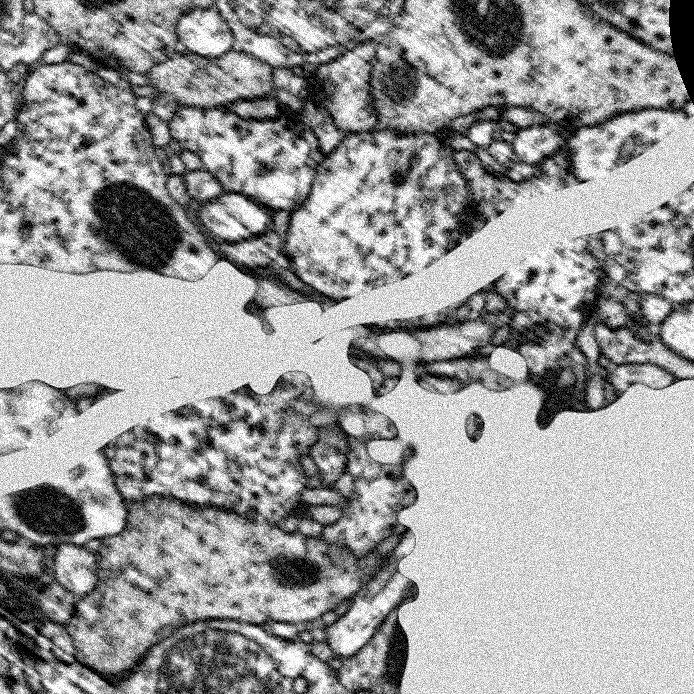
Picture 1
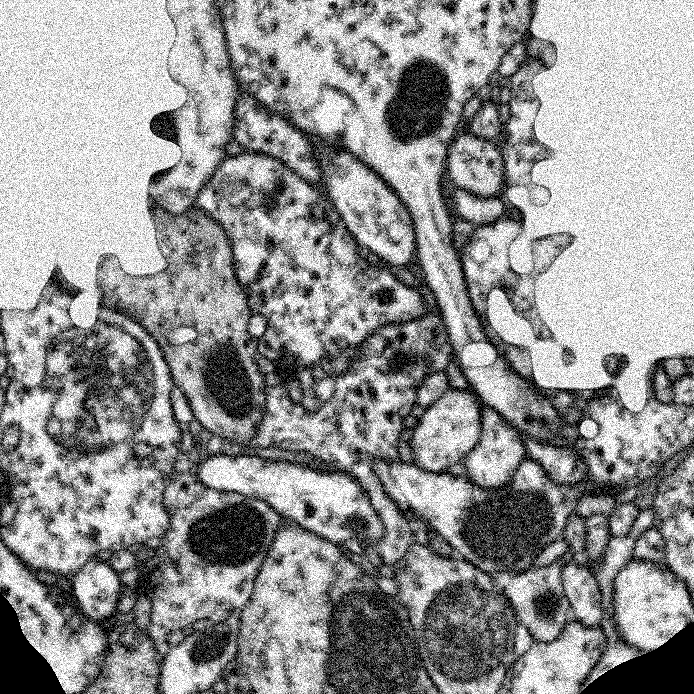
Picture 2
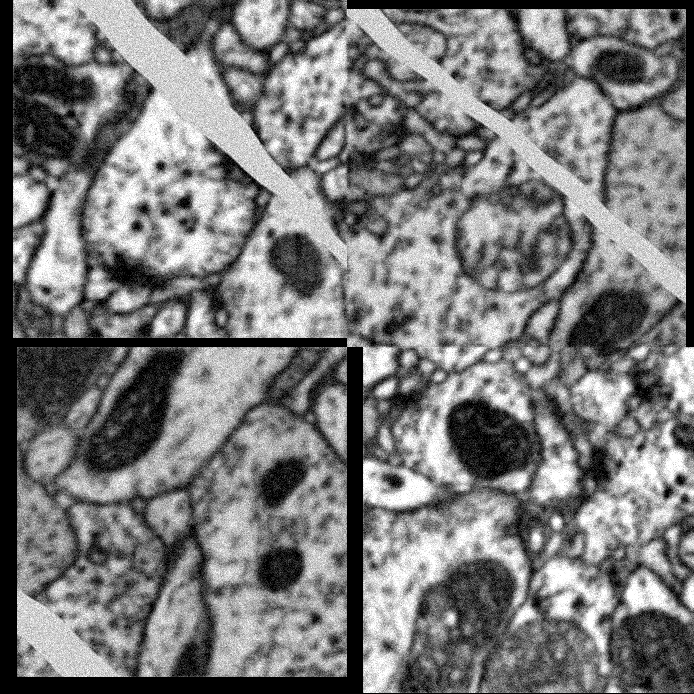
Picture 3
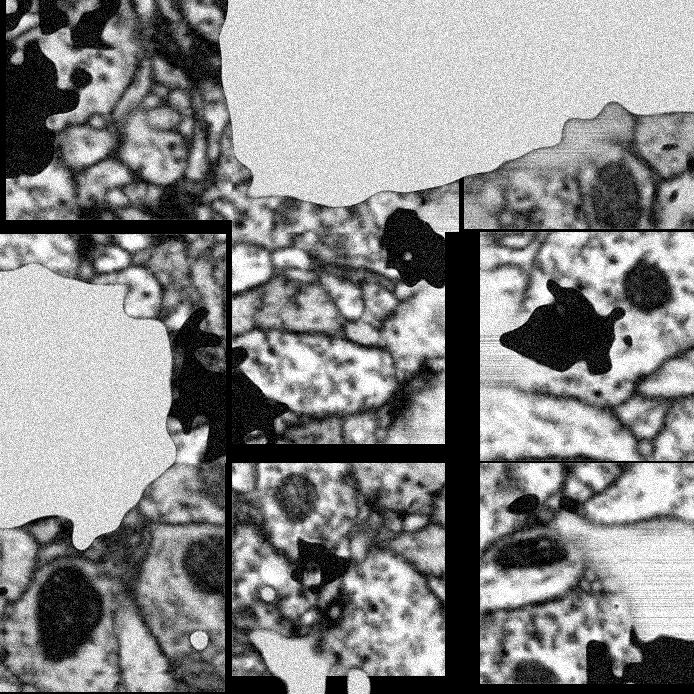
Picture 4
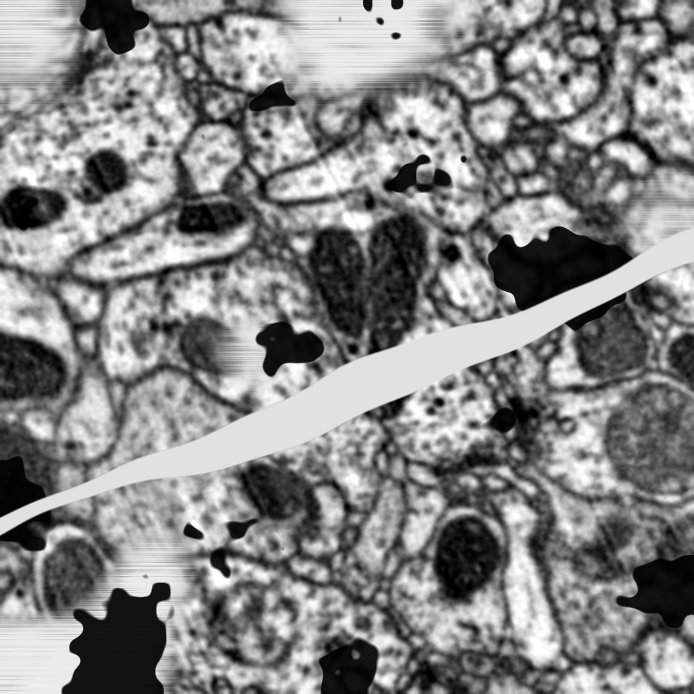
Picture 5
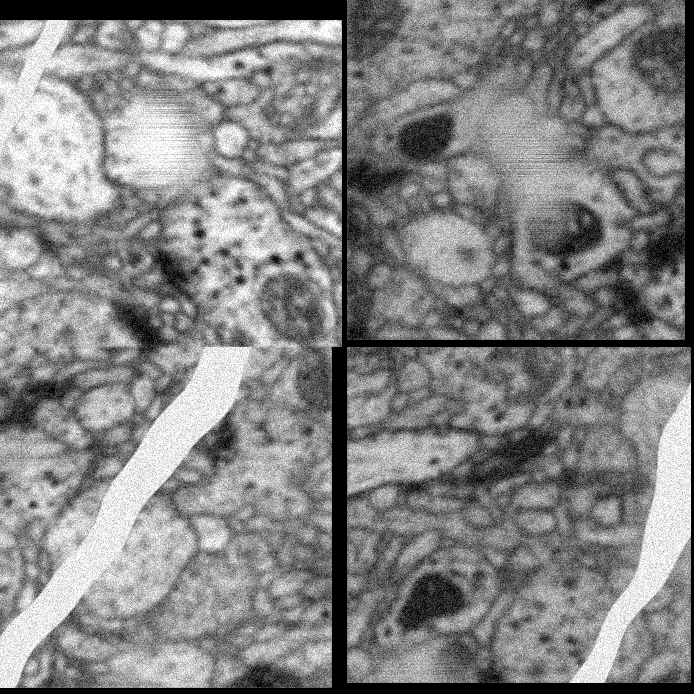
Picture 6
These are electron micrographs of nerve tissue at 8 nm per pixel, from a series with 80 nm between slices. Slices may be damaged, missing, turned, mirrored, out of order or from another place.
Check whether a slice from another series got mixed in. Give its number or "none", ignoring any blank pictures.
6

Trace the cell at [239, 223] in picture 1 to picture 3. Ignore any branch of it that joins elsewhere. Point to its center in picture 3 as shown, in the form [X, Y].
[260, 20]

